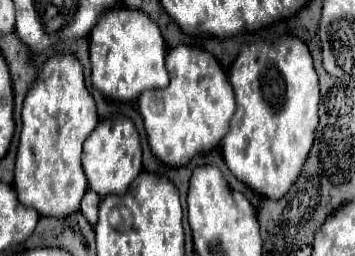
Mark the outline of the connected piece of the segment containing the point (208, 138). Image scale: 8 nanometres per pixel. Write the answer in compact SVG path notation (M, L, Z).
M180 44L167 52L166 68L170 76L170 84L162 90L150 90L140 94L138 108L144 118L144 130L148 134L148 144L152 154L166 166L184 166L186 162L190 162L194 154L214 150L220 144L222 136L228 130L228 122L236 110L235 97L227 72L208 50Z

